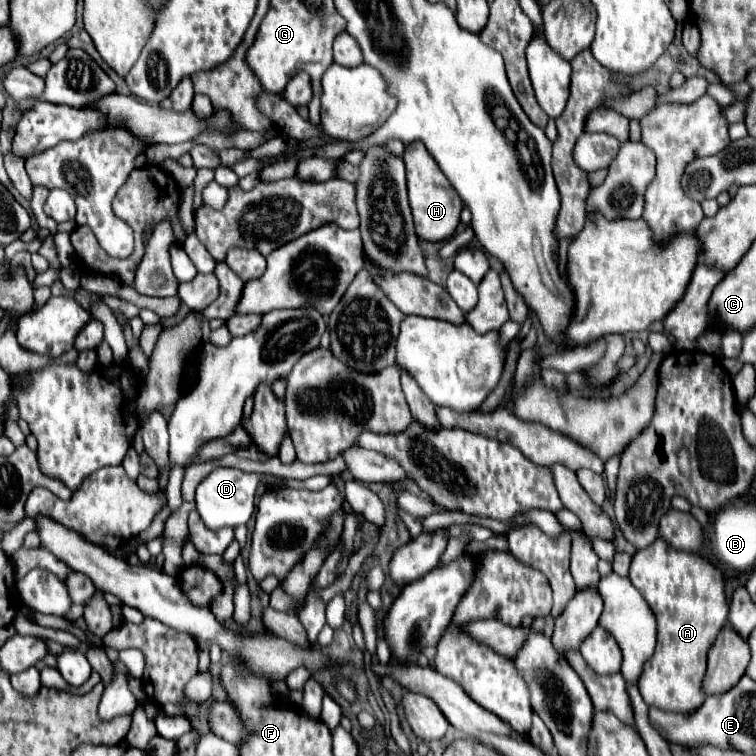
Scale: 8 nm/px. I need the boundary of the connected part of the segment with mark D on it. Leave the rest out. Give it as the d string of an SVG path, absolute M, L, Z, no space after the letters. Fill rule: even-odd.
M216 467L198 487L196 487L196 511L200 513L204 525L208 529L220 527L238 527L248 523L254 513L254 493L260 483L278 484L280 478L260 473L244 473L232 467Z

